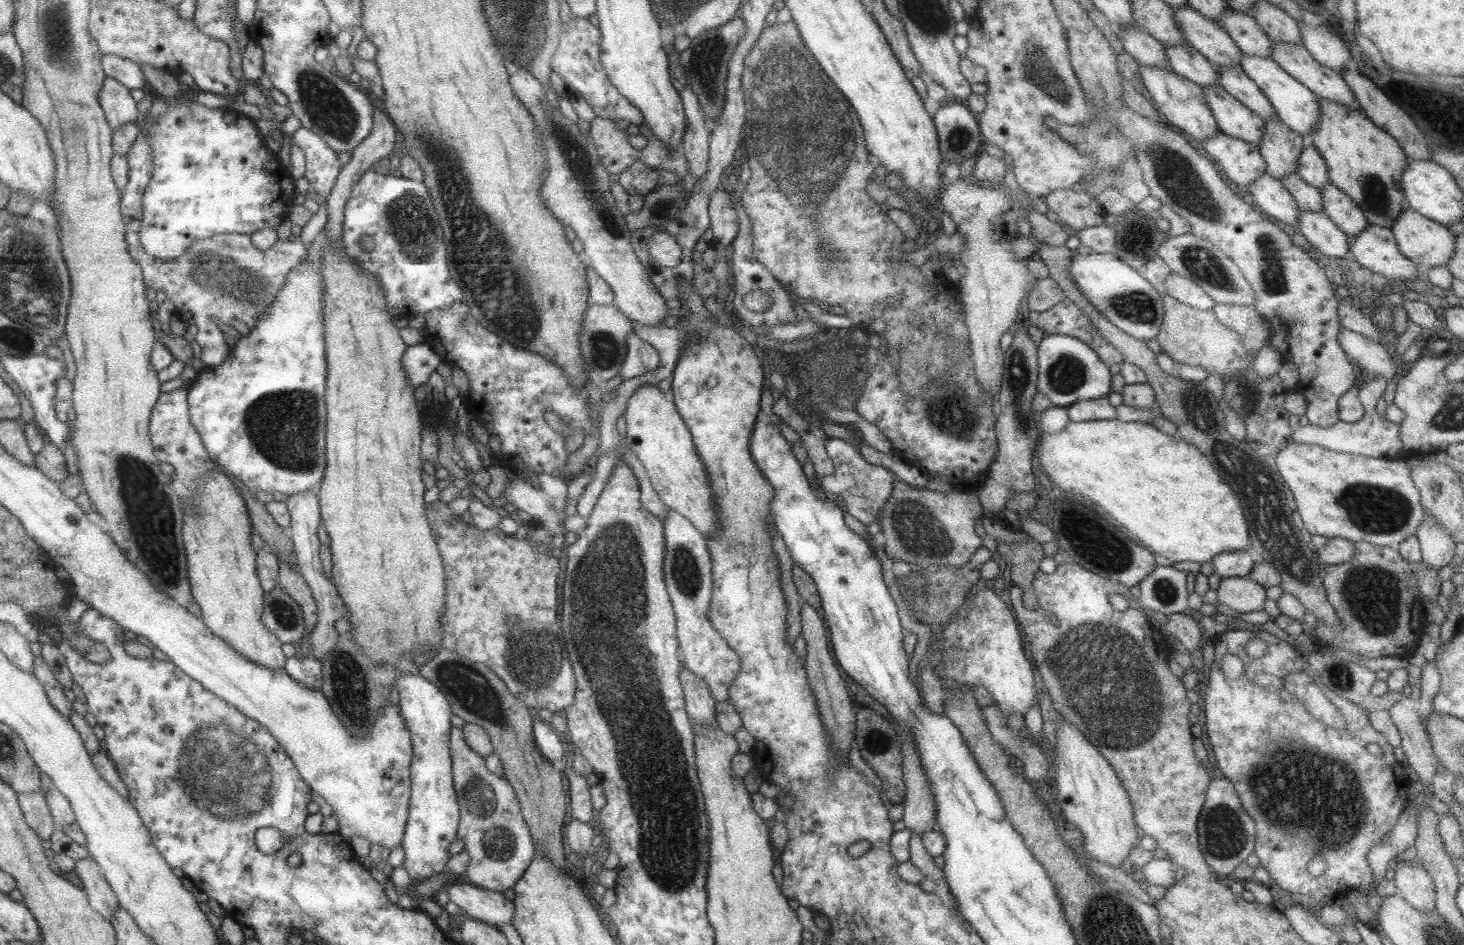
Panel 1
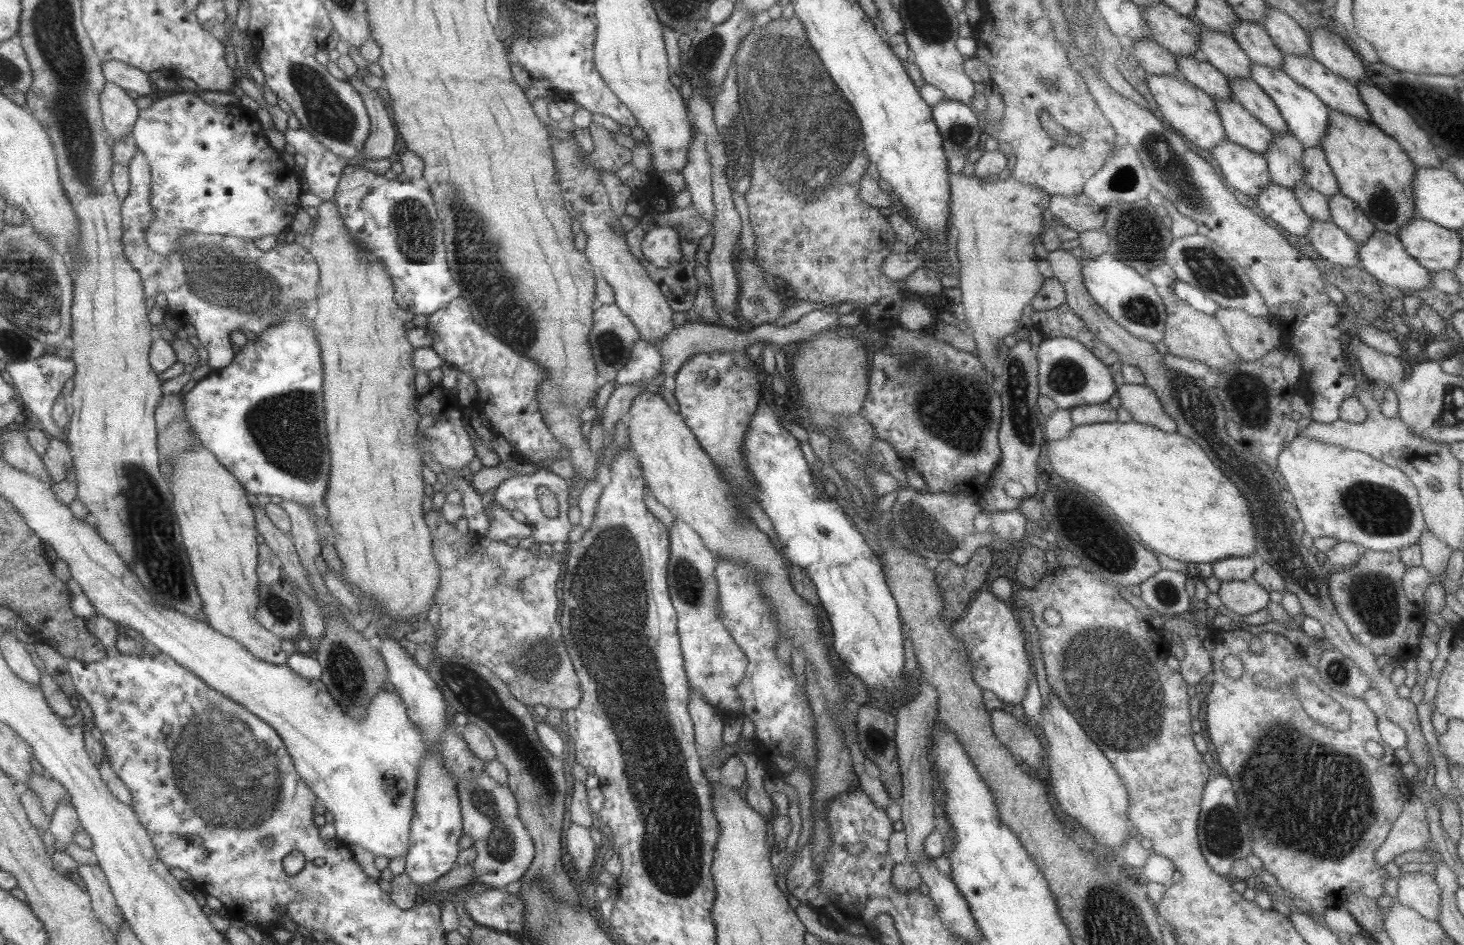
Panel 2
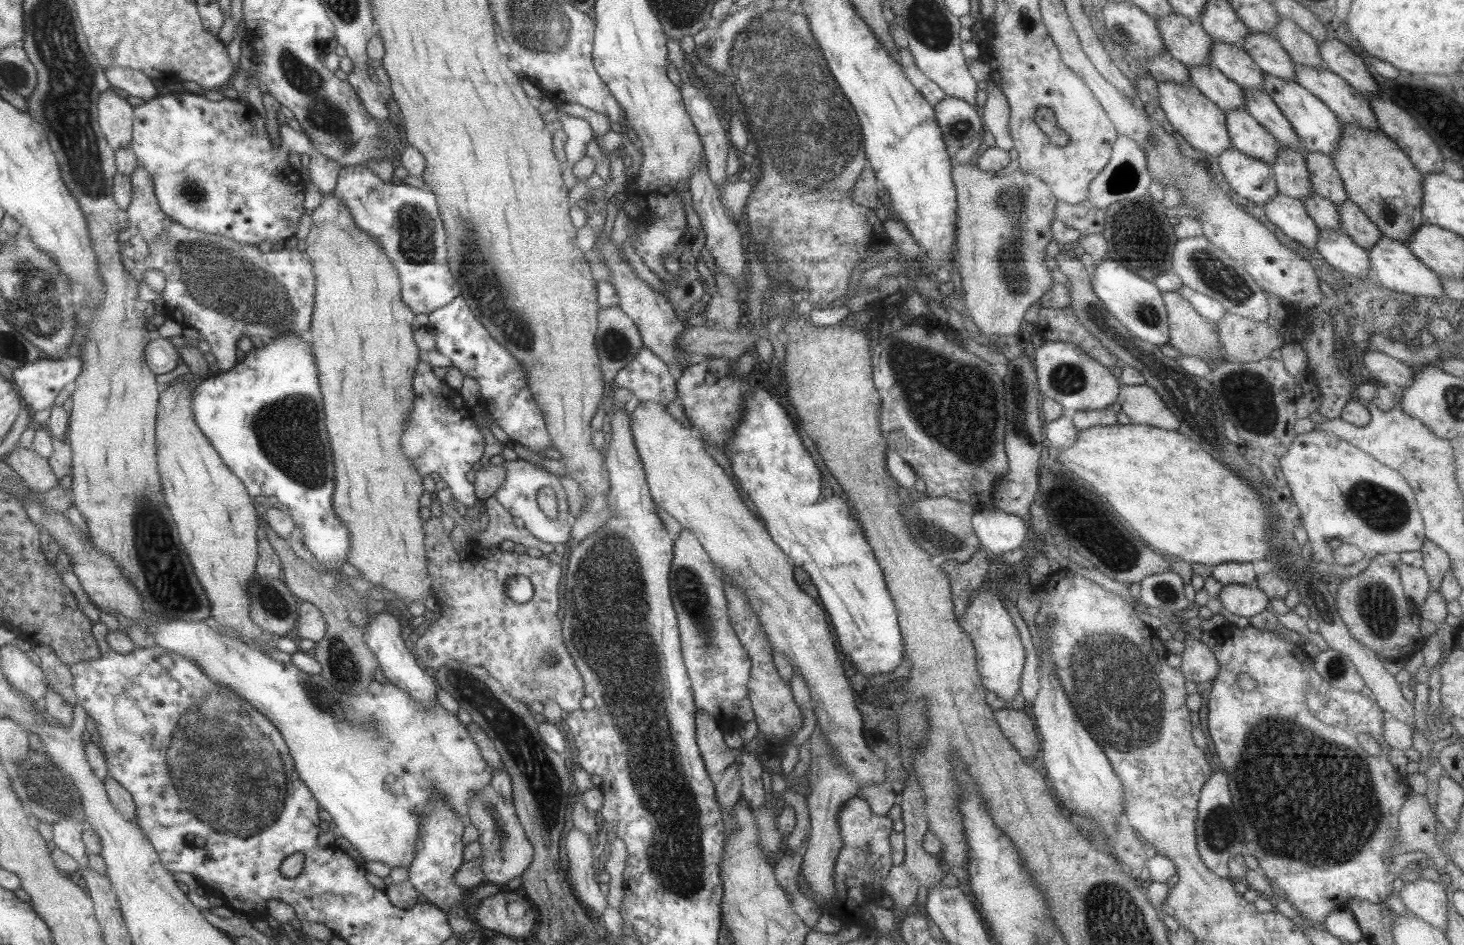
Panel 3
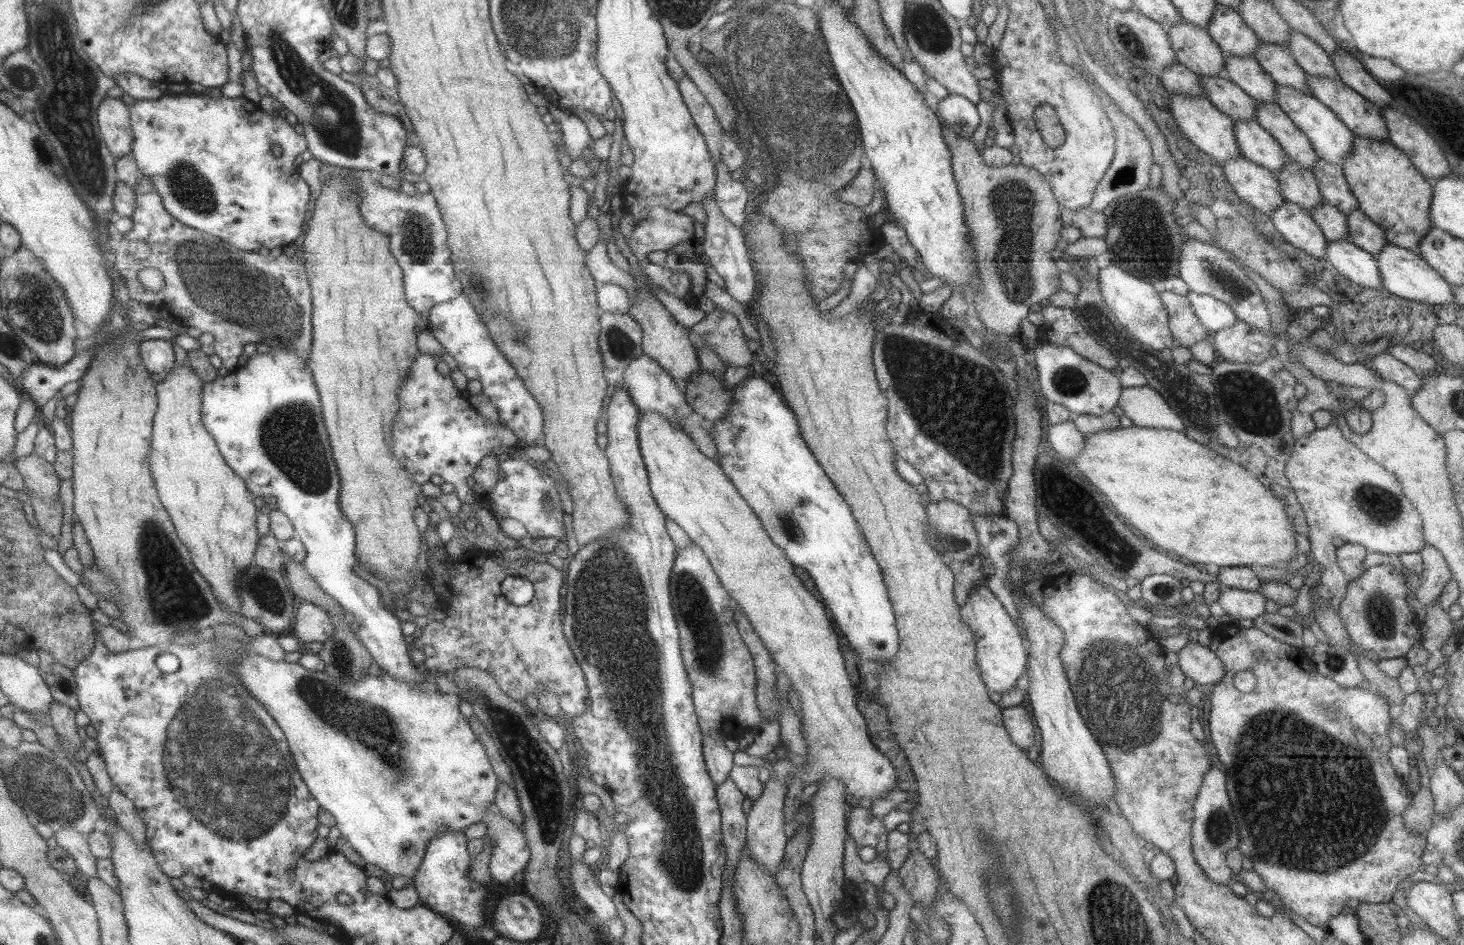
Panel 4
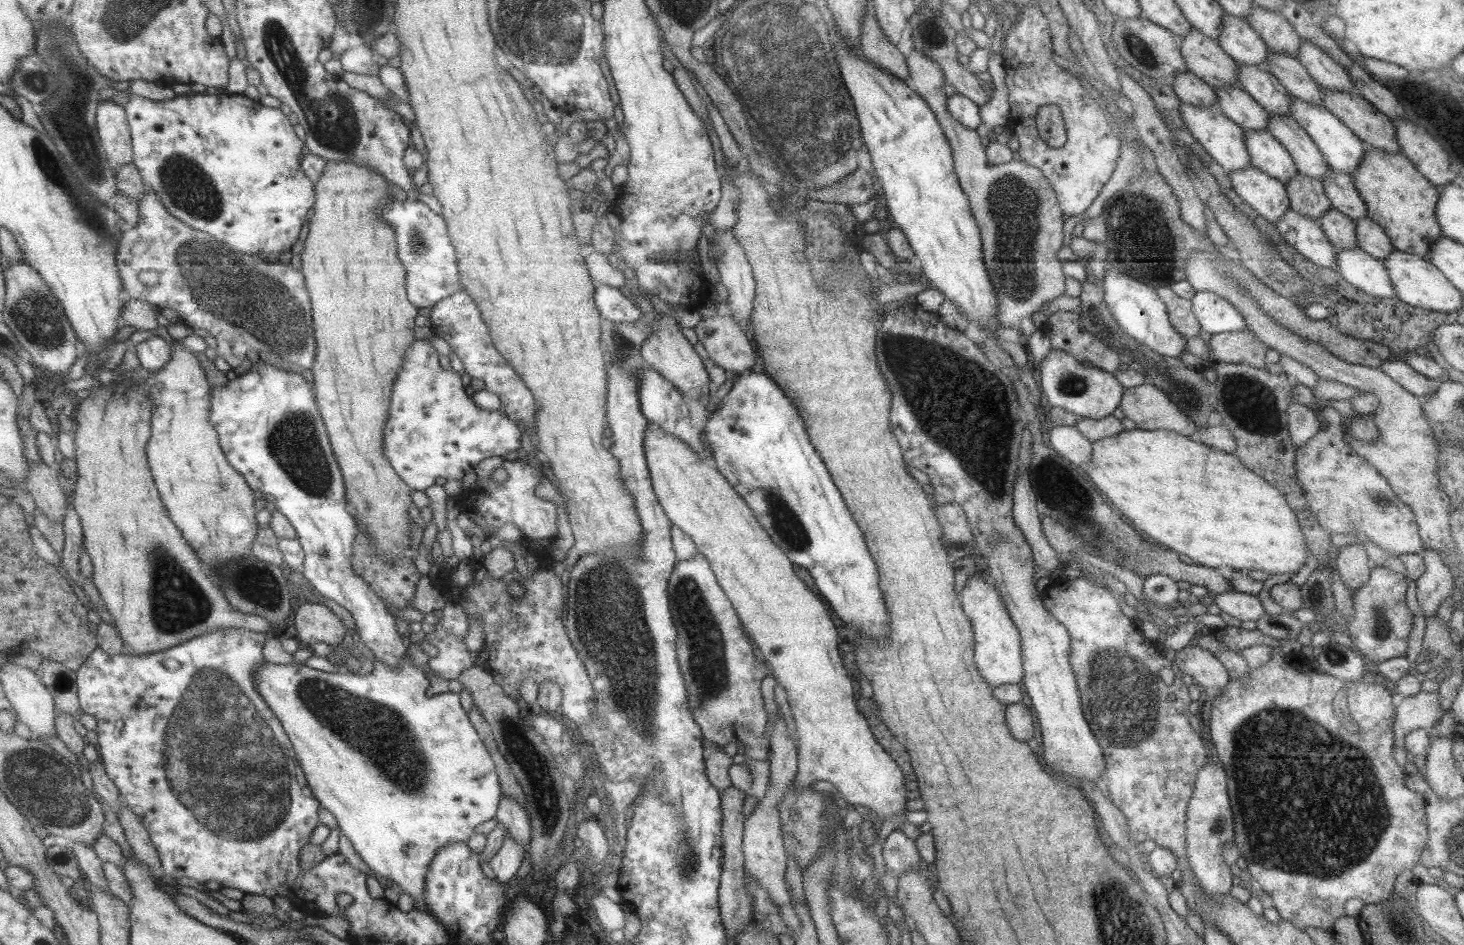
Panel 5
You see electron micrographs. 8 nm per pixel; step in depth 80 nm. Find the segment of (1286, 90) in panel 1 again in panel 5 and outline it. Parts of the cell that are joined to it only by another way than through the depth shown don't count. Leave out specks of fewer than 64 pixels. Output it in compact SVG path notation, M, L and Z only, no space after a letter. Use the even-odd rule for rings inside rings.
M1291 96L1288 106L1290 117L1305 130L1309 138L1315 143L1318 151L1322 154L1325 162L1331 169L1347 173L1352 176L1352 172L1359 164L1364 151L1365 143L1357 138L1336 116L1333 116L1323 105L1314 105L1309 101L1305 102L1300 98Z

